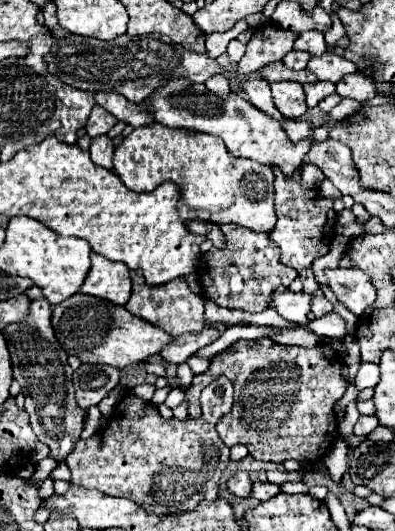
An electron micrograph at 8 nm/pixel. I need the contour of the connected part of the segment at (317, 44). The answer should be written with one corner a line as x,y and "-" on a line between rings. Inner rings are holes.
306,31
306,33
298,35
298,39
294,41
294,49
308,51
310,55
324,53
324,49
326,49
326,45
324,45
324,33
320,33
320,31

